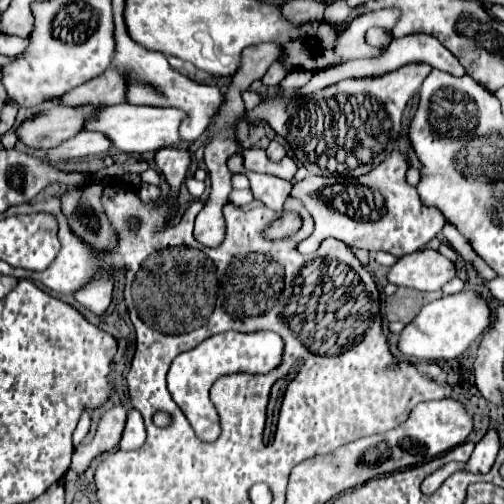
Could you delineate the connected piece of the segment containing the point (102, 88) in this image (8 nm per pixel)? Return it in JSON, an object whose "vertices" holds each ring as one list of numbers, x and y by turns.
{"vertices":[[114,69,104,71,100,77,64,93,58,97,60,105,68,107,80,107,80,105,94,105,94,107,106,107,116,105,124,101,124,77,116,73]]}

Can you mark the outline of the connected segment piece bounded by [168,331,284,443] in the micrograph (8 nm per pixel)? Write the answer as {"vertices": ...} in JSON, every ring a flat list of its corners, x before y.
{"vertices":[[228,331,214,335,190,351,180,353,168,371,168,389,178,407,188,417,194,433,202,441,216,441,220,435,220,417,210,401,210,387,220,376,238,371,252,374,268,373,276,368,282,358,284,343,281,337,270,331,240,333]]}

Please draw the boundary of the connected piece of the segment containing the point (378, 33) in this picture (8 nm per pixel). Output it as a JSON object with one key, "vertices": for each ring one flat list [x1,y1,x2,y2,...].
{"vertices":[[368,29,366,31,366,43,372,47,387,48,393,37,388,33,382,33,382,29]]}

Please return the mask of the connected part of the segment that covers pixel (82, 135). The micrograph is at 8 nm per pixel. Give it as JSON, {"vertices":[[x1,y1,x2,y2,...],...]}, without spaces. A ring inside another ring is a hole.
{"vertices":[[80,131,76,137,62,141,56,149,46,151,46,161,56,163,56,161,66,161,66,159,76,159,76,157,86,157,86,155,102,155,112,149,112,143,100,135,100,133,88,133]]}

